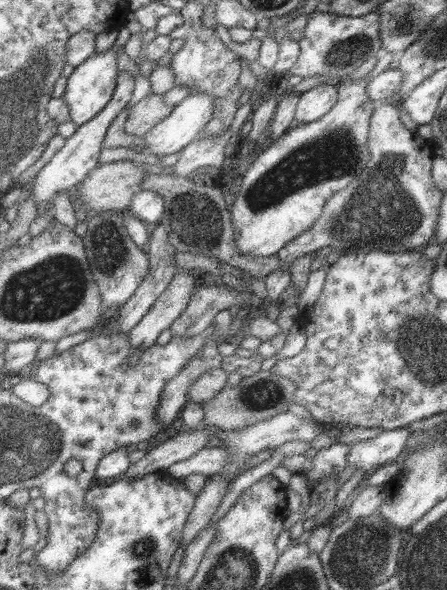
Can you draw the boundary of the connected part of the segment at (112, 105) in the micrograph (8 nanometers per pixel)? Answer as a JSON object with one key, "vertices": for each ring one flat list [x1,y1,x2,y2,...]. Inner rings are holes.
{"vertices":[[118,71,114,92,104,107,90,120,79,125,70,137,66,138,64,145,55,153,45,165,37,171,36,180,32,184,32,201,40,211,50,207,51,200,60,192,71,191,89,171,98,166,98,156,102,140,110,122,124,109,130,101,134,81,126,71]]}

